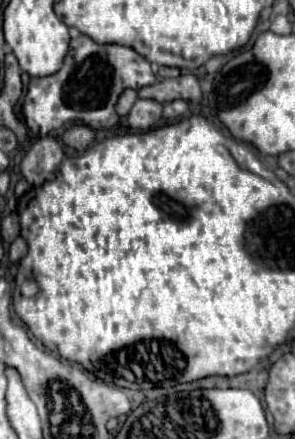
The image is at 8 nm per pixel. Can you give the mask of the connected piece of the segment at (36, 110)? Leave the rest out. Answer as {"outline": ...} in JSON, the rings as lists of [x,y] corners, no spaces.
{"outline":[[[87,35],[71,39],[69,53],[61,69],[49,77],[31,79],[23,101],[23,117],[27,127],[37,135],[47,135],[69,121],[83,121],[93,129],[109,129],[119,121],[115,103],[125,87],[141,89],[153,85],[155,75],[147,59],[123,45],[99,45]]]}

